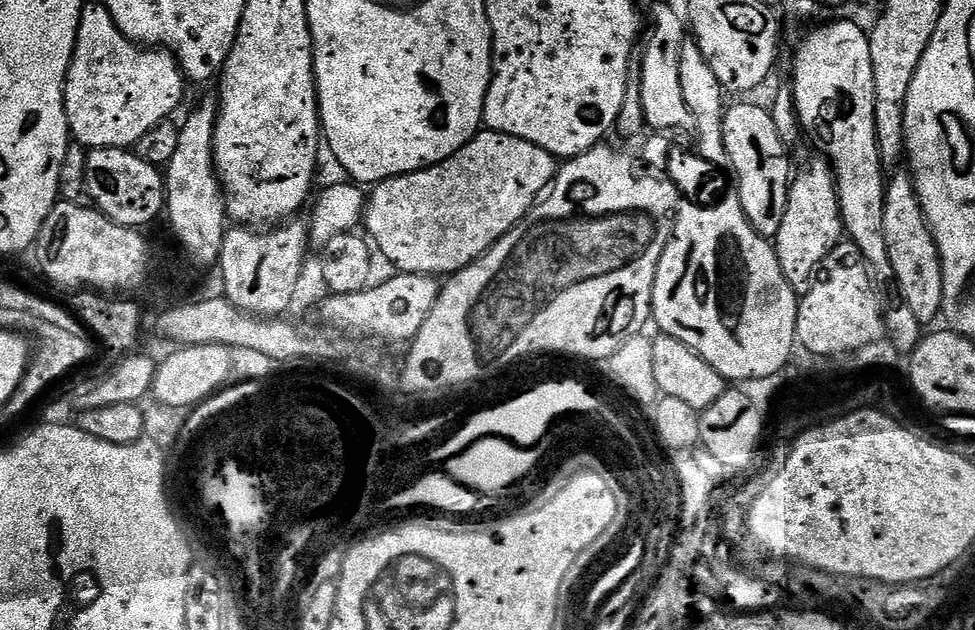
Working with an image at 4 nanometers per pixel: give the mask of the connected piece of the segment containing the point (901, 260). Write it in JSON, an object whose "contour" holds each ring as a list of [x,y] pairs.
{"contour":[[[907,171],[900,172],[893,180],[891,177],[887,181],[882,226],[886,234],[886,254],[890,254],[890,266],[896,279],[895,287],[921,326],[932,326],[928,324],[934,323],[939,318],[940,311],[946,307],[942,262],[938,246],[920,208],[916,187]]]}

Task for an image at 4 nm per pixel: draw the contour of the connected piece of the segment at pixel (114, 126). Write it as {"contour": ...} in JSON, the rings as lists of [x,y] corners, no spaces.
{"contour":[[[85,3],[78,22],[78,38],[74,46],[68,77],[64,83],[64,113],[68,119],[68,130],[75,143],[93,148],[131,149],[154,126],[169,119],[172,111],[184,100],[186,77],[180,71],[176,57],[167,50],[153,50],[127,40],[118,30],[114,18],[103,3]]]}

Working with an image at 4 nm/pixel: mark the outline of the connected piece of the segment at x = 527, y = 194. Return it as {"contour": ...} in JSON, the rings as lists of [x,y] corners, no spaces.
{"contour":[[[481,130],[477,132],[475,138],[466,146],[462,146],[450,158],[446,158],[441,164],[432,164],[424,168],[421,172],[408,172],[405,176],[395,176],[389,180],[375,185],[367,193],[364,205],[364,215],[362,217],[362,228],[372,235],[371,243],[375,251],[385,256],[393,264],[397,273],[408,273],[410,275],[426,275],[435,278],[447,278],[454,272],[461,272],[466,266],[473,264],[479,256],[485,256],[492,247],[506,235],[520,219],[532,209],[533,204],[537,203],[536,188],[547,189],[552,181],[556,179],[558,171],[557,157],[551,156],[546,150],[526,142],[522,138],[514,138],[510,134],[502,134],[491,130]]]}

